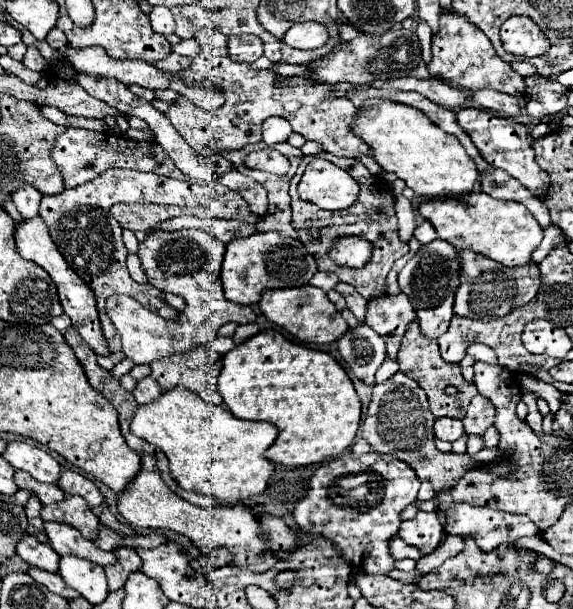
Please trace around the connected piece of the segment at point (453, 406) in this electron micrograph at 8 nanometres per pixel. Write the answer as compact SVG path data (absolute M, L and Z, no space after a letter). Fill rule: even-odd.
M416 321L410 323L410 327L408 327L408 331L406 331L402 339L402 345L398 351L398 363L400 363L400 371L406 373L408 377L412 377L426 391L428 403L430 403L430 411L432 411L434 417L456 417L456 419L462 419L470 399L478 393L474 383L464 381L464 377L460 373L460 367L456 363L446 363L442 359L436 341L428 341L424 337L420 337ZM446 385L456 385L460 389L460 397L452 399L452 397L444 395L444 387Z

